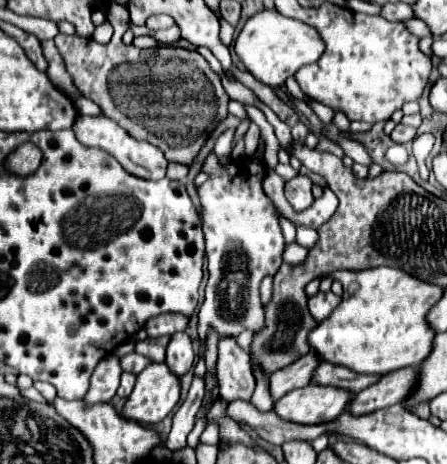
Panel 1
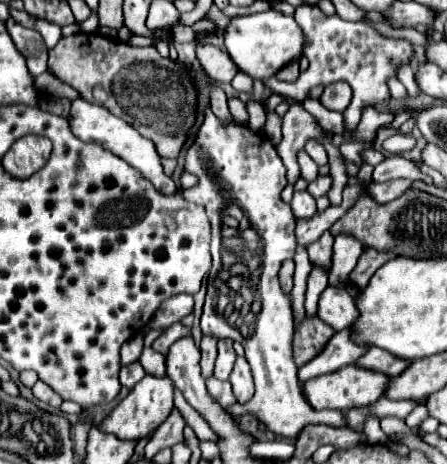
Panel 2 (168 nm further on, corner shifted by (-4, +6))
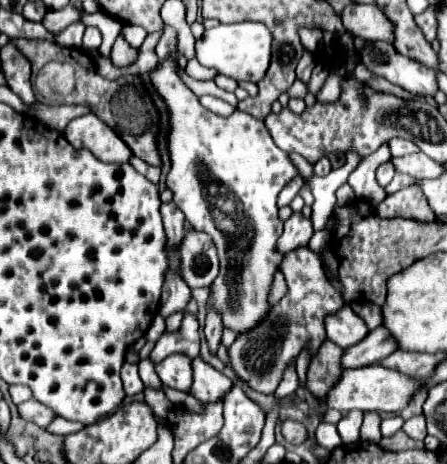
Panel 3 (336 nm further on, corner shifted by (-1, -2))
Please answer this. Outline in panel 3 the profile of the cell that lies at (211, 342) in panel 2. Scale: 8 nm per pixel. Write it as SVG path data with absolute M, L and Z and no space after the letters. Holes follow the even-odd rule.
M210 308L208 316L206 316L206 328L204 328L210 352L218 350L218 344L220 344L220 338L222 338L222 328L224 328L224 324L222 324L220 314L214 308Z

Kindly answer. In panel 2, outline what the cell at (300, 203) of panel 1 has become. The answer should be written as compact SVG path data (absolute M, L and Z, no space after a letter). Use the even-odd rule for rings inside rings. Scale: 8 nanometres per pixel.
M295 190L293 200L291 200L291 210L293 210L293 216L297 218L309 218L317 212L315 198L307 190L301 190L301 192Z

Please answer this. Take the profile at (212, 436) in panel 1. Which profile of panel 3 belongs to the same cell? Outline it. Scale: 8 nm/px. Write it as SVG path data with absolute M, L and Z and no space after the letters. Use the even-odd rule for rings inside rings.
M200 356L192 360L192 372L194 382L190 386L190 396L198 398L200 402L216 402L222 394L226 394L232 388L232 380L206 364Z

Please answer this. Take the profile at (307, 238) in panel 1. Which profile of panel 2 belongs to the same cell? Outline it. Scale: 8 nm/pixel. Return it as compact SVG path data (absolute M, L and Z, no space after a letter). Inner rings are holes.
M329 232L321 234L319 240L307 244L307 252L309 252L309 260L313 264L319 264L319 266L325 266L329 268L331 266L331 256L333 256L333 236Z

